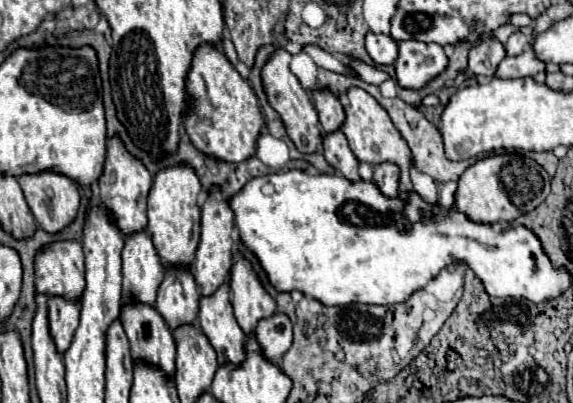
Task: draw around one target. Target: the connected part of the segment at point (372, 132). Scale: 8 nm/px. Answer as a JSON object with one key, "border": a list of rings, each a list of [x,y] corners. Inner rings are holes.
{"border":[[[353,86],[353,88],[349,88],[347,98],[349,98],[349,108],[345,110],[347,120],[345,120],[341,130],[347,136],[349,148],[353,150],[353,154],[357,156],[359,162],[369,162],[369,164],[393,162],[393,164],[397,164],[401,170],[401,174],[399,174],[399,196],[401,196],[401,200],[409,200],[409,194],[413,192],[413,182],[409,178],[409,170],[413,166],[413,154],[411,154],[407,142],[401,138],[401,134],[393,126],[389,114],[385,114],[385,110],[381,110],[379,102],[371,94]]]}

